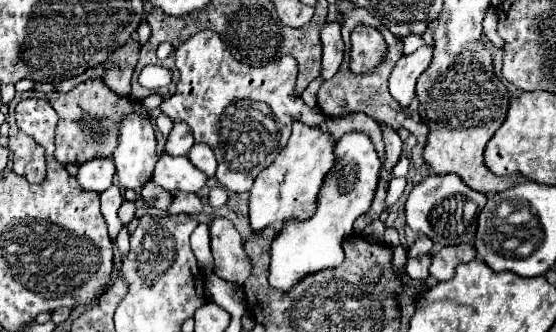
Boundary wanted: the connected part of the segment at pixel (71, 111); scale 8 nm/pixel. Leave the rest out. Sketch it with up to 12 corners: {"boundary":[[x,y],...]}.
{"boundary":[[85,80],[47,100],[63,166],[109,158],[141,102]]}

